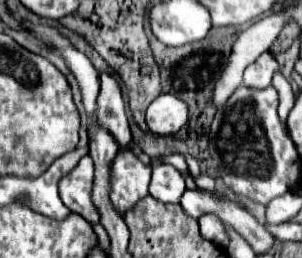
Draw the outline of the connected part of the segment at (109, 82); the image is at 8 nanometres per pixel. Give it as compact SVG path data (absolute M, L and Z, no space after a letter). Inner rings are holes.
M100 72L98 120L104 128L108 128L116 136L116 140L122 148L130 144L132 136L130 136L130 126L128 126L122 90L120 90L118 80L108 72Z

